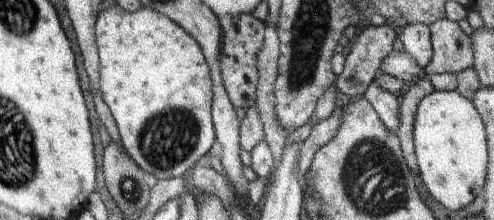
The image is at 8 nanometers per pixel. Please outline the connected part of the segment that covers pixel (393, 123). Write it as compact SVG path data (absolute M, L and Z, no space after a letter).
M372 81L366 89L364 98L375 108L376 114L386 128L397 134L400 114L396 96L378 86L376 81Z

